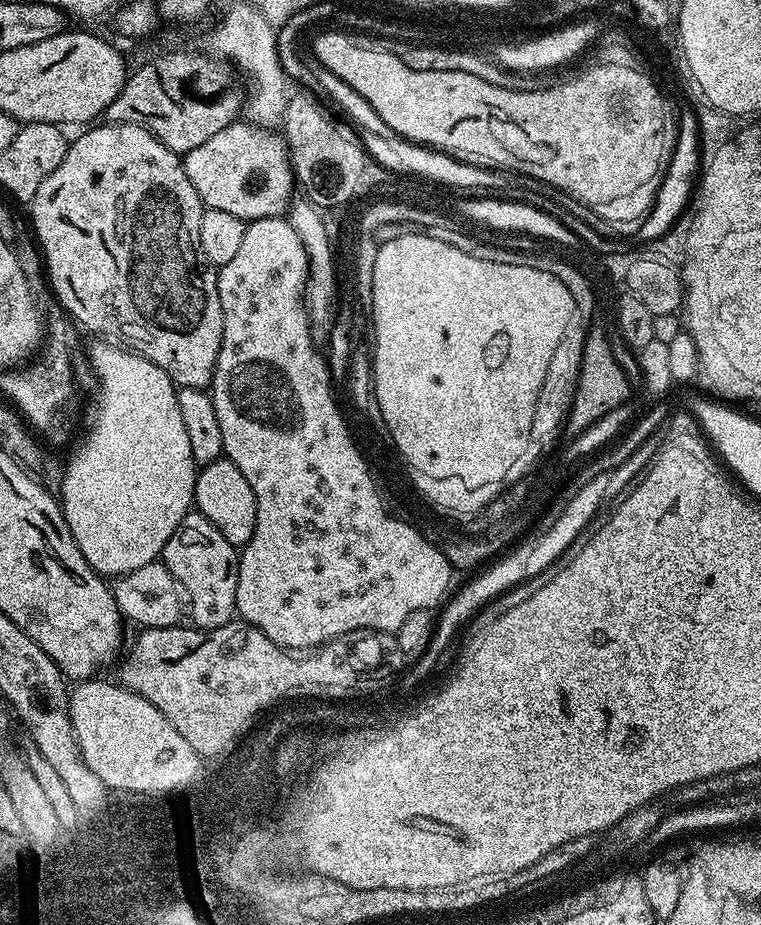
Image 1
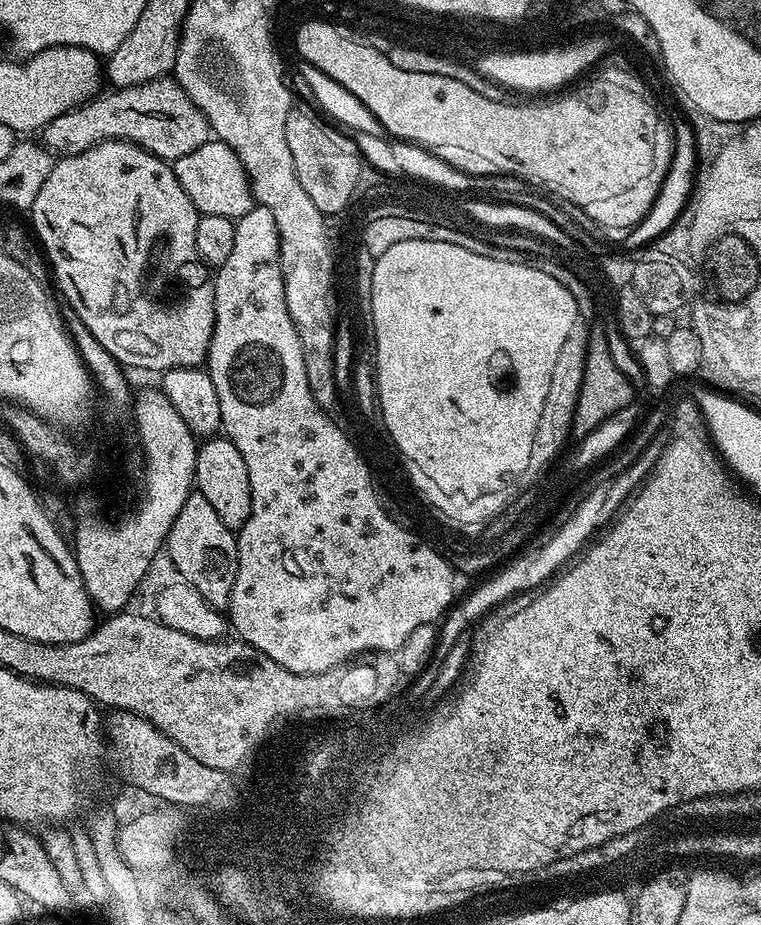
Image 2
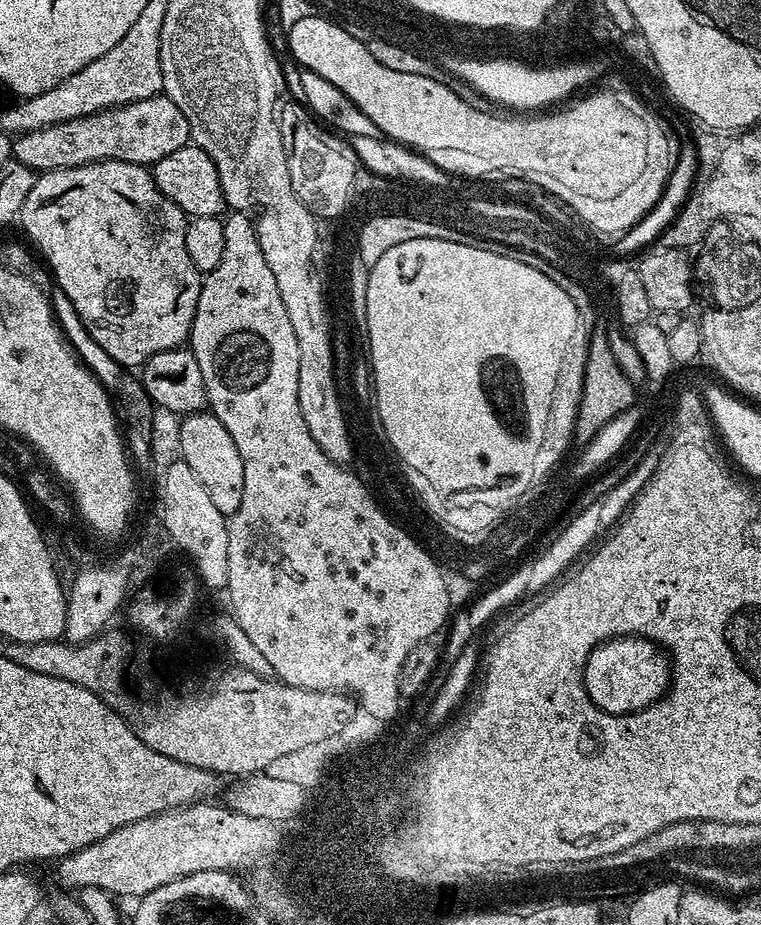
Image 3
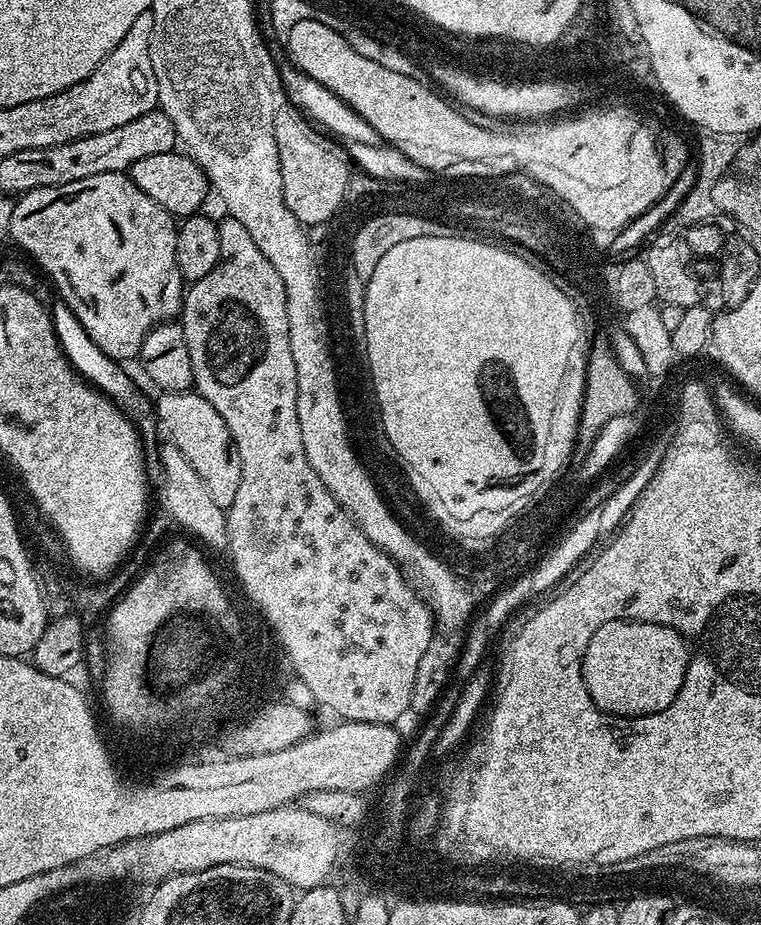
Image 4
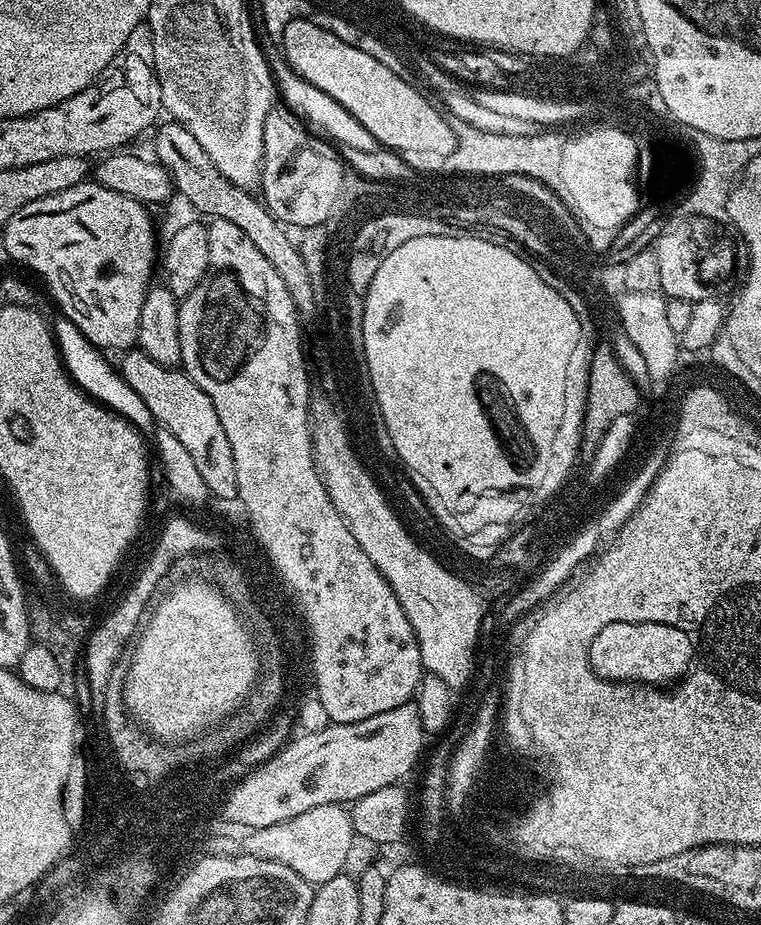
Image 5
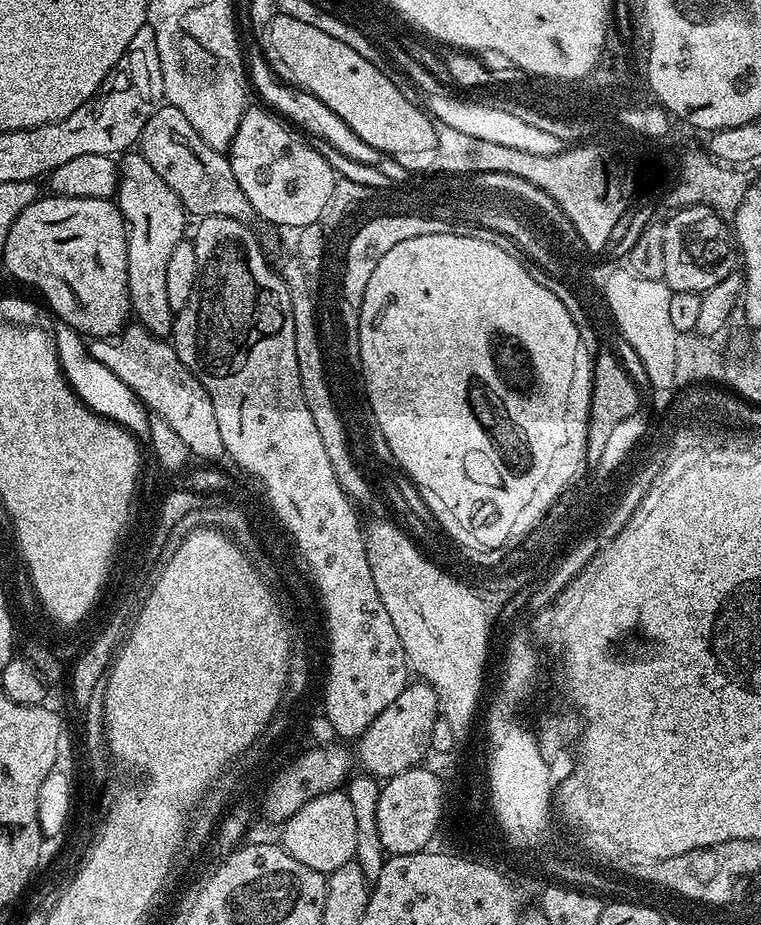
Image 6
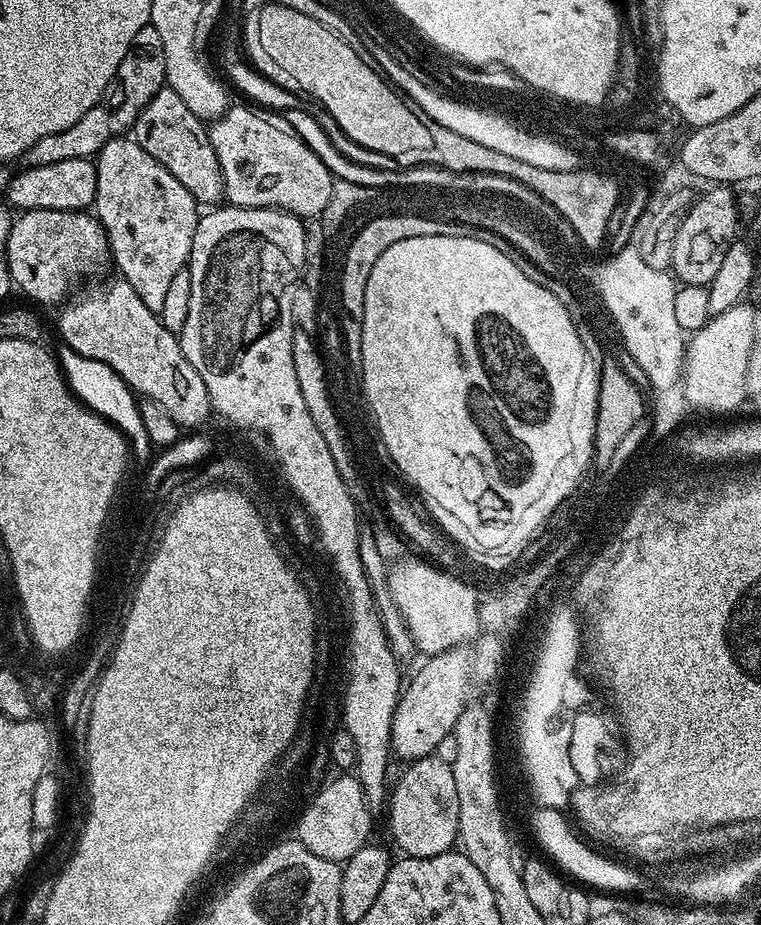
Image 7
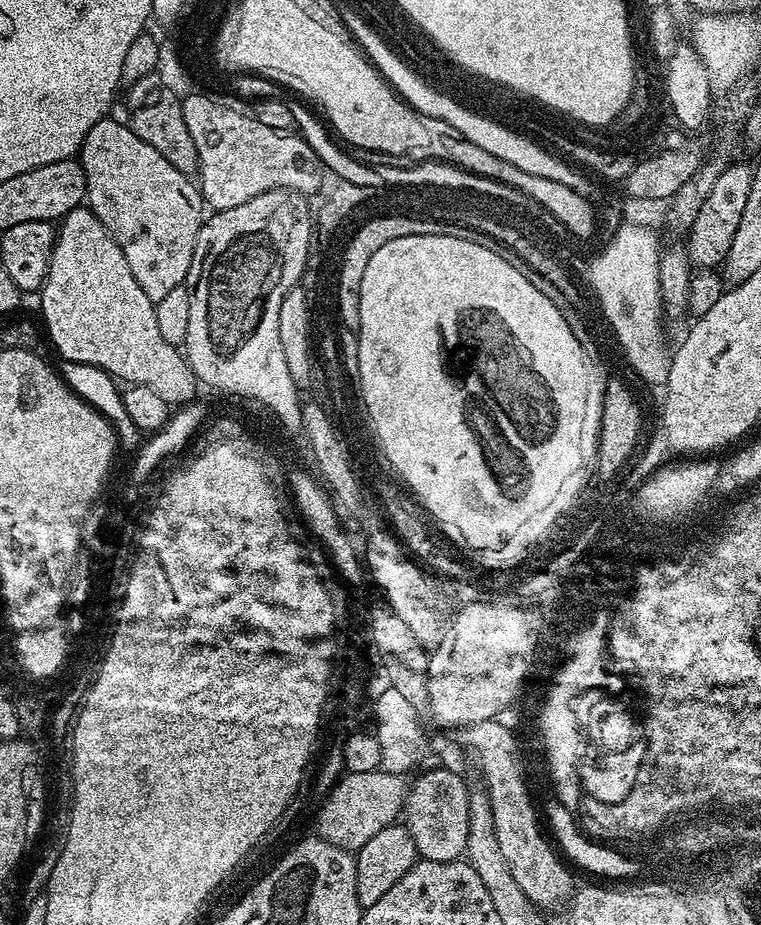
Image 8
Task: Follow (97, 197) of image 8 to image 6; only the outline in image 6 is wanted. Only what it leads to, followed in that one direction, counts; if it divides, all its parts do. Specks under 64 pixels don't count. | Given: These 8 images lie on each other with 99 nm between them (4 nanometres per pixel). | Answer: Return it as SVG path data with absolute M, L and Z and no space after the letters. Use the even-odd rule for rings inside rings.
M132 150L119 161L118 187L114 197L115 203L128 225L128 303L135 323L140 324L151 336L171 337L172 327L176 325L176 313L170 306L170 297L166 295L166 265L170 262L170 253L180 240L185 239L184 220L186 213L178 194L154 174L150 162L139 151Z

